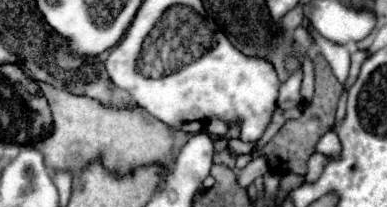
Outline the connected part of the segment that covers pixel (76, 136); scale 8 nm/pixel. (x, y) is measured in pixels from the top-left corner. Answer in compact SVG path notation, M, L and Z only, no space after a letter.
M40 83L40 89L50 103L54 129L50 137L36 145L36 149L44 155L52 169L70 169L72 173L78 173L78 169L82 169L86 161L94 161L94 157L102 157L102 161L106 161L106 165L114 165L114 169L134 169L134 165L166 161L166 157L170 157L172 165L178 149L186 143L186 135L190 137L190 133L168 127L138 105L106 107L92 97L74 95L46 83Z

